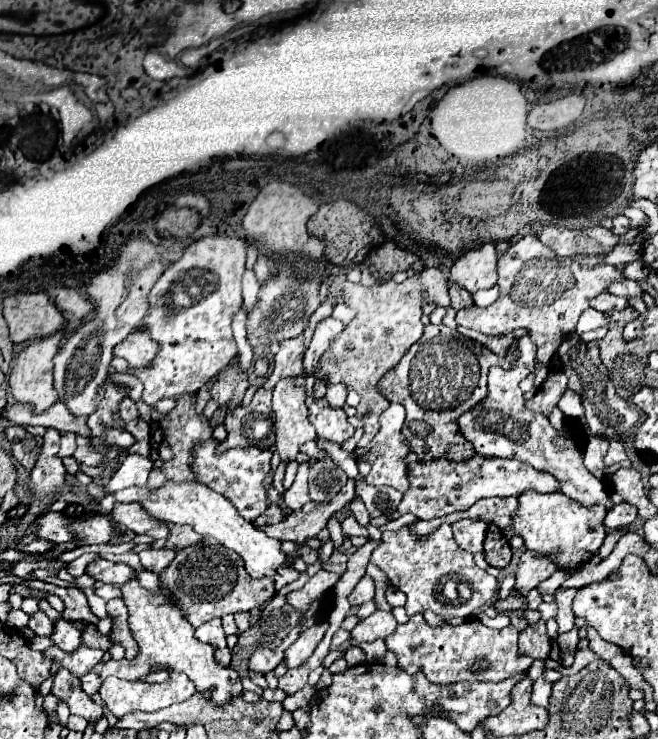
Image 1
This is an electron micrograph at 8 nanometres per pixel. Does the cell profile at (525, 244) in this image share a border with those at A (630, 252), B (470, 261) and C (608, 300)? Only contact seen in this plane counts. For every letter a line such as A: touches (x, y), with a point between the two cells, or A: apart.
A: touches (609, 265)
B: touches (496, 271)
C: touches (595, 296)

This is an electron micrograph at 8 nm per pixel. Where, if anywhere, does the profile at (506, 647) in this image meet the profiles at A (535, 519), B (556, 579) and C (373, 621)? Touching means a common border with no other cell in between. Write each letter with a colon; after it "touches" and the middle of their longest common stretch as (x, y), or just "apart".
A: apart
B: apart
C: touches (392, 631)

